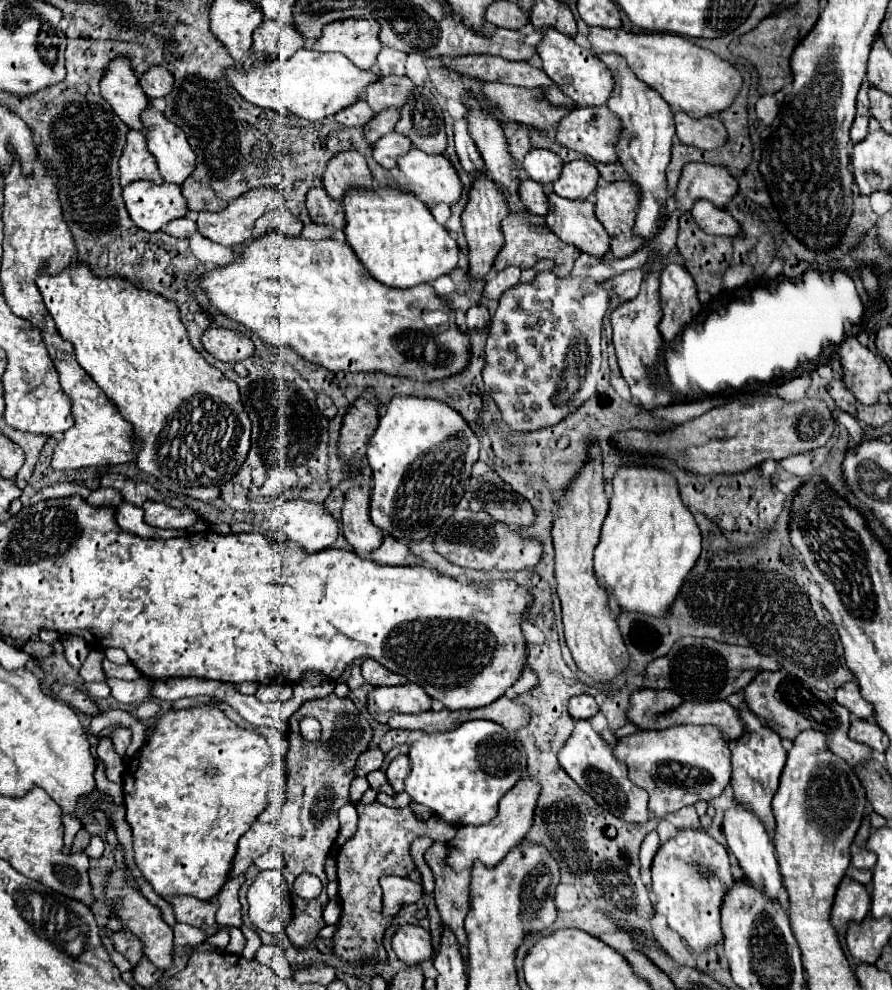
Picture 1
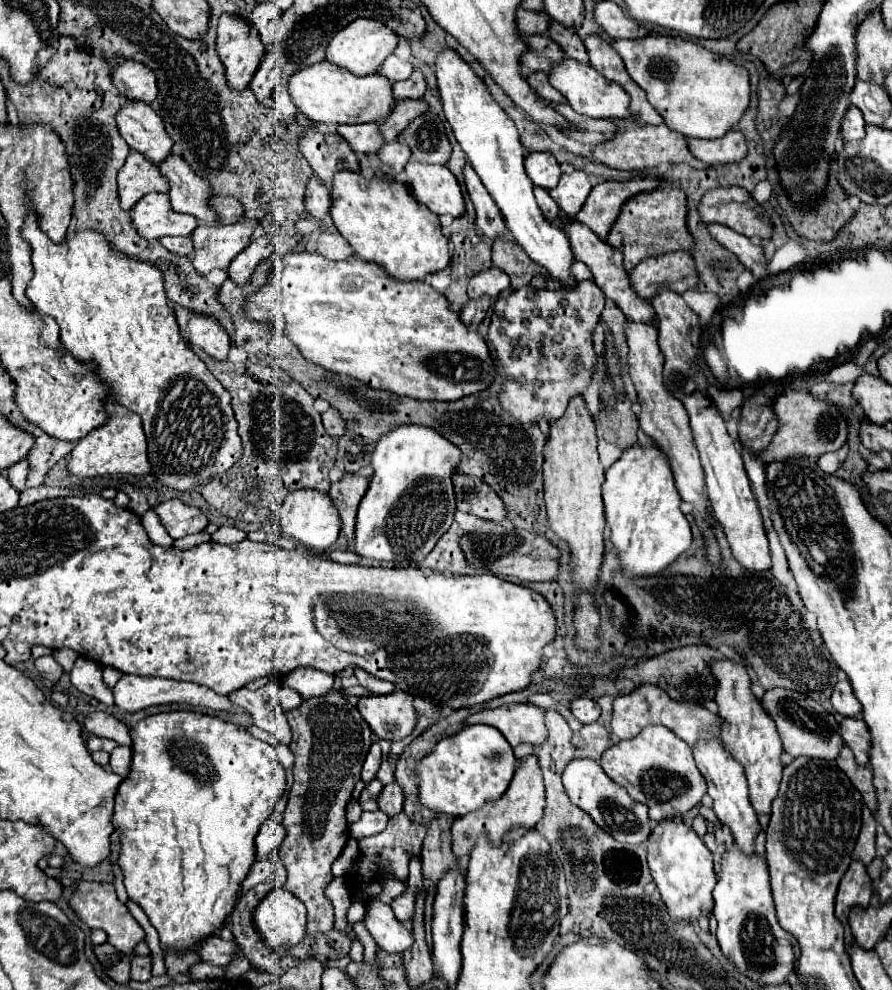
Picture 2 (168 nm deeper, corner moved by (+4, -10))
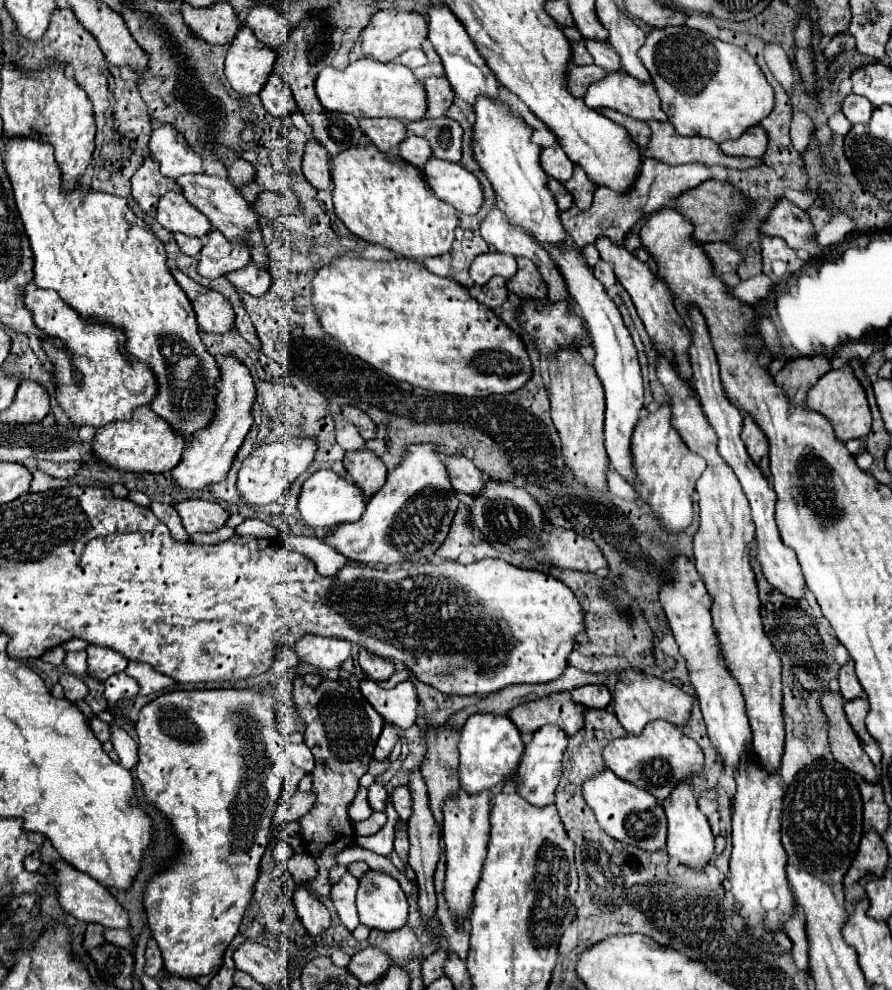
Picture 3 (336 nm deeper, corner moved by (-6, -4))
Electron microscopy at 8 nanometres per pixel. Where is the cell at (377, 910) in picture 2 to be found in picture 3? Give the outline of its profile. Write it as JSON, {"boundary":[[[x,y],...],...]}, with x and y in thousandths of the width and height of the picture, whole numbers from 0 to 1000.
{"boundary":[[[413,879],[401,891],[399,915],[404,931],[430,941],[451,937],[457,929],[457,911],[448,891],[426,879]]]}

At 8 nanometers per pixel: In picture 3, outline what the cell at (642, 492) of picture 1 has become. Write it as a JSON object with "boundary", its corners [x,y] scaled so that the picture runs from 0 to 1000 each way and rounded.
{"boundary":[[[742,408],[735,416],[726,416],[711,432],[709,461],[717,489],[713,497],[729,513],[729,519],[751,535],[767,535],[776,527],[776,497],[780,485],[791,473],[791,465],[769,453],[762,438],[753,432],[753,416],[749,408]]]}

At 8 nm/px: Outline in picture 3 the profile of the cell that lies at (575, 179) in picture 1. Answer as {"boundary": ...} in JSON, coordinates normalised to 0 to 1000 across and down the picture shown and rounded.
{"boundary":[[[646,168],[643,170],[643,178],[632,186],[637,190],[637,194],[643,198],[643,206],[652,212],[659,212],[664,206],[664,196],[668,192],[668,186],[664,186],[657,178],[657,174]]]}

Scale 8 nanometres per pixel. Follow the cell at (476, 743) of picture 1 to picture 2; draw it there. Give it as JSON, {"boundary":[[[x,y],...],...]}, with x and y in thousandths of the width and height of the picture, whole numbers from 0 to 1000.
{"boundary":[[[540,731],[522,733],[513,741],[493,747],[478,766],[469,768],[469,810],[491,822],[518,826],[525,820],[558,808],[570,798],[576,778],[578,766],[558,737]]]}

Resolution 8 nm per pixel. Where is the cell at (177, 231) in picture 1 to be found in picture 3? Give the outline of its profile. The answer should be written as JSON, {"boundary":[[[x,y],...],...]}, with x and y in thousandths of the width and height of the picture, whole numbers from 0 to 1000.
{"boundary":[[[197,234],[195,236],[202,253],[209,257],[209,259],[222,259],[224,253],[226,253],[226,242],[224,240],[215,240],[215,238],[209,238],[209,236],[202,236]]]}

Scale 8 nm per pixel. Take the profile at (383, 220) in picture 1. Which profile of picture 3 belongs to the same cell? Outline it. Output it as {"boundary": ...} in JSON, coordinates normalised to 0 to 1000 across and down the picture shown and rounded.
{"boundary":[[[419,145],[399,147],[381,154],[379,158],[370,160],[370,176],[372,176],[372,204],[377,218],[388,226],[388,230],[399,236],[401,240],[415,246],[428,246],[430,251],[444,255],[446,259],[469,261],[469,259],[493,259],[504,255],[509,244],[509,230],[513,228],[513,218],[507,206],[489,200],[487,194],[480,190],[475,176],[455,166],[451,160],[435,158],[426,154]]]}

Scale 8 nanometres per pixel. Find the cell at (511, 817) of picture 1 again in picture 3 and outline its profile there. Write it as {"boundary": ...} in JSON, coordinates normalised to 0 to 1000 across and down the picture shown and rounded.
{"boundary":[[[614,731],[599,741],[599,747],[590,754],[587,766],[576,784],[578,788],[583,788],[581,800],[590,810],[594,810],[599,814],[612,814],[612,812],[621,810],[621,800],[623,800],[623,794],[630,784],[630,764],[635,760],[635,754],[637,754],[637,743],[628,733]]]}

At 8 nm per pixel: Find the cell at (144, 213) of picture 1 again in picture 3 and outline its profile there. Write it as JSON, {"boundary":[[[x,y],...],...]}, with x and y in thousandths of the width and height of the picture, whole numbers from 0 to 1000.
{"boundary":[[[188,194],[182,198],[175,220],[191,234],[204,234],[220,240],[229,240],[233,234],[238,234],[235,222],[202,194]]]}

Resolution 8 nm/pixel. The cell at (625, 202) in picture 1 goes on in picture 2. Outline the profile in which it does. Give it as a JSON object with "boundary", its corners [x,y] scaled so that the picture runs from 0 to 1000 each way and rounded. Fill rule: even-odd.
{"boundary":[[[735,190],[717,194],[697,206],[697,212],[684,230],[679,244],[700,255],[700,267],[713,269],[720,261],[733,257],[747,257],[756,253],[774,253],[776,240],[769,232],[769,198],[760,190]],[[715,259],[715,261],[713,261]]]}

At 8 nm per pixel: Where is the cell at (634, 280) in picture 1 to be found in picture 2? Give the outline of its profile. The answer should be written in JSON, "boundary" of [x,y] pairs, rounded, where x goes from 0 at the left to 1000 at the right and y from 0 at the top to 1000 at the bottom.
{"boundary":[[[771,253],[749,255],[733,261],[722,261],[709,275],[706,287],[715,301],[731,301],[738,287],[749,289],[751,293],[765,297],[783,285],[783,277],[778,273],[778,263]]]}

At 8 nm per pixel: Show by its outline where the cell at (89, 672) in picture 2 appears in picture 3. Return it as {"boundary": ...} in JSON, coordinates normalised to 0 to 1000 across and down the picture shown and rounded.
{"boundary":[[[75,659],[72,673],[85,683],[96,683],[96,659]]]}

